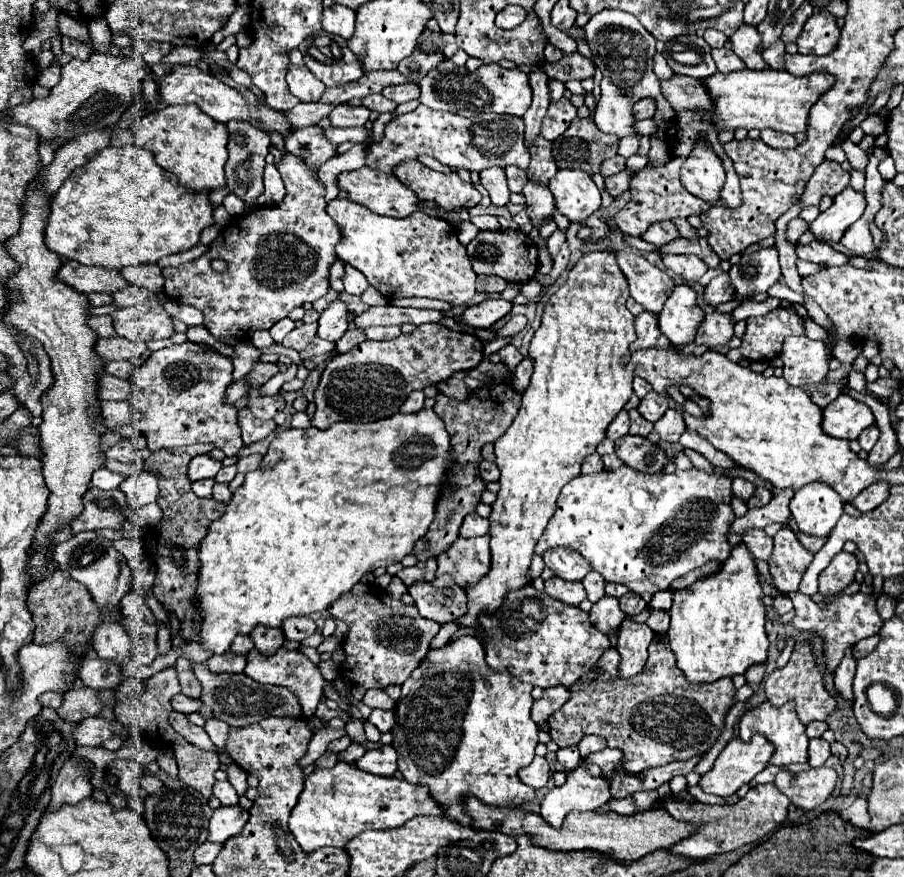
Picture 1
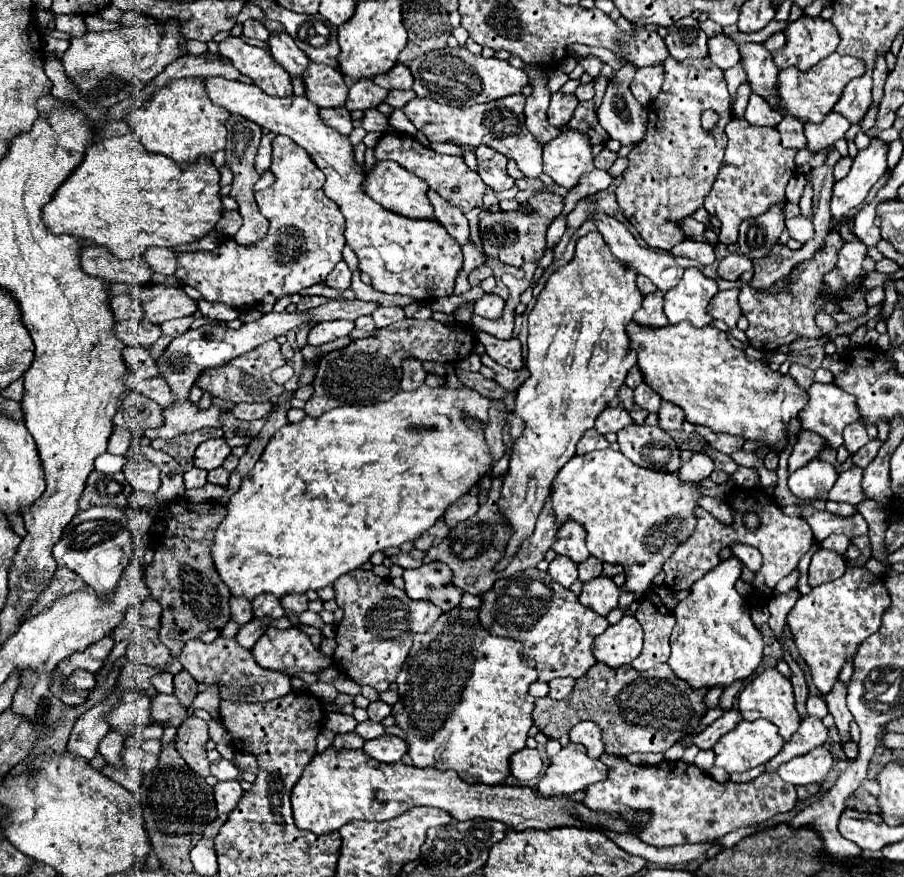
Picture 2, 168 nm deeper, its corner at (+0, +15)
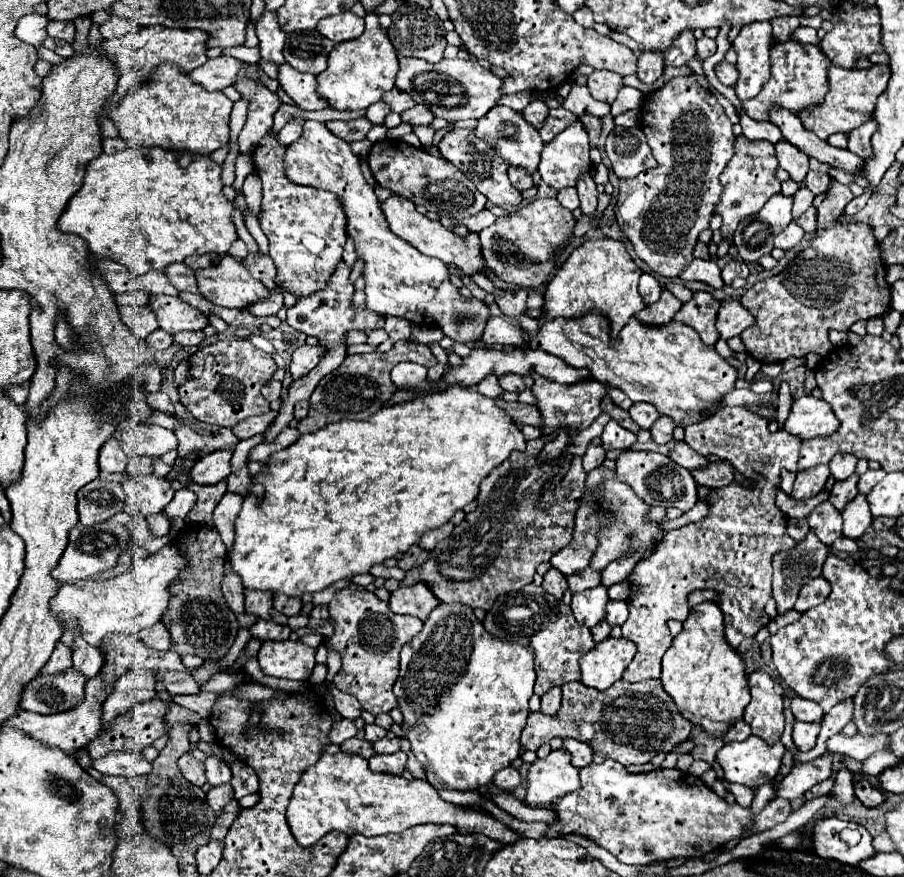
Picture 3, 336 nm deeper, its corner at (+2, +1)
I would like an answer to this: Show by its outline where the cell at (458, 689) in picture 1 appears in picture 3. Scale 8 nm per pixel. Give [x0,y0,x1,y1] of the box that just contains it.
[394,604,536,790]

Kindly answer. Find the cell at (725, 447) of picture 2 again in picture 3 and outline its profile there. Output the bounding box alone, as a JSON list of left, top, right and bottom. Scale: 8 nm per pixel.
[622,408,802,682]

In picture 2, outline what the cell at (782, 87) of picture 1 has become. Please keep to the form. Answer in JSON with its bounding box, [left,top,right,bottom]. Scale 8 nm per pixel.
[770,52,864,122]

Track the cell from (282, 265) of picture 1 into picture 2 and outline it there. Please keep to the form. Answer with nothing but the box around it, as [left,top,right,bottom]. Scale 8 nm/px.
[174,136,344,310]

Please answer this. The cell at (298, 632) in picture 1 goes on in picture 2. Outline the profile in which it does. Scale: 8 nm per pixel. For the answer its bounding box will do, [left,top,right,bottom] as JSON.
[280,594,308,616]

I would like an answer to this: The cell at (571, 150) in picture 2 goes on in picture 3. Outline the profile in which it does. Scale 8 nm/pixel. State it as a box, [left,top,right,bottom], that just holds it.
[538,120,592,190]

